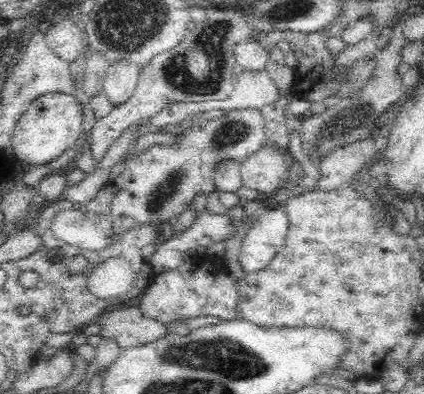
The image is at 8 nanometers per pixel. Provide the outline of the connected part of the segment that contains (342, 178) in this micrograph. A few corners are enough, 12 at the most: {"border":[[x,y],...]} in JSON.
{"border":[[369,137],[327,153],[311,184],[331,191],[378,157]]}

